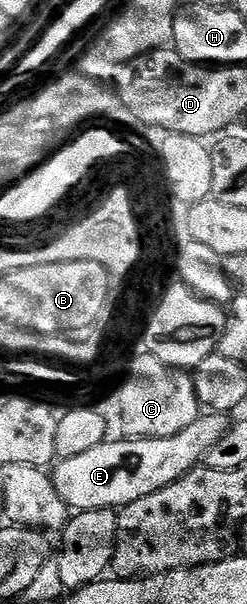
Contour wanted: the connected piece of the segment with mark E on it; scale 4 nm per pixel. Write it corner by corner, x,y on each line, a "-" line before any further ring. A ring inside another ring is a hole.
202,414
197,417
195,422
191,422
191,426
187,426
187,430
167,438
155,438
154,440
107,438
99,446
95,446
95,450
86,450
84,454
58,459
51,472
53,485
59,498
63,498
65,505
74,513
103,510
104,508
114,510
126,508
131,502
139,502
139,498
143,498
147,494
155,494
193,471
204,461
205,452
211,450
211,446
215,446
215,442
219,442
219,438
223,438
223,434
227,434
230,425
231,420
228,415

